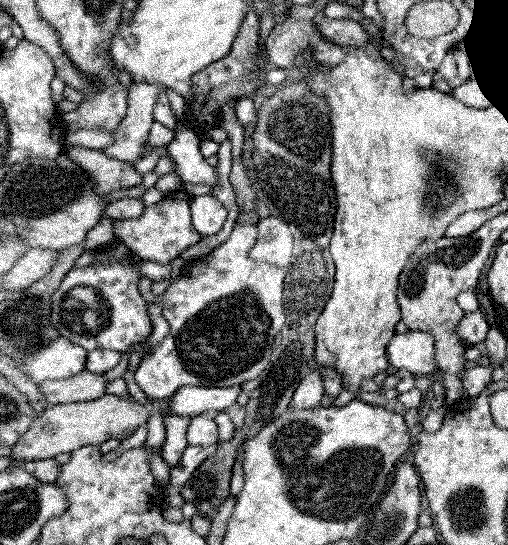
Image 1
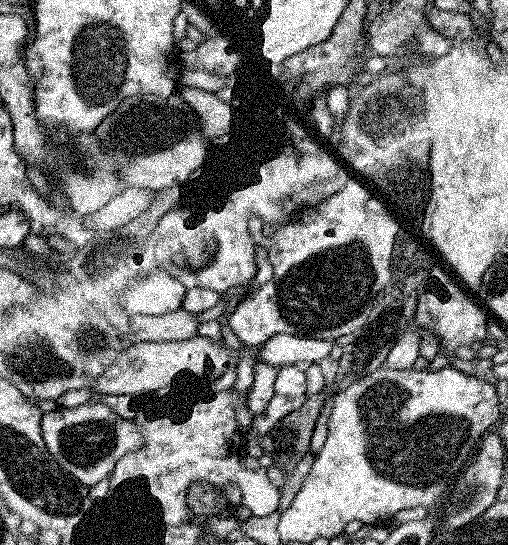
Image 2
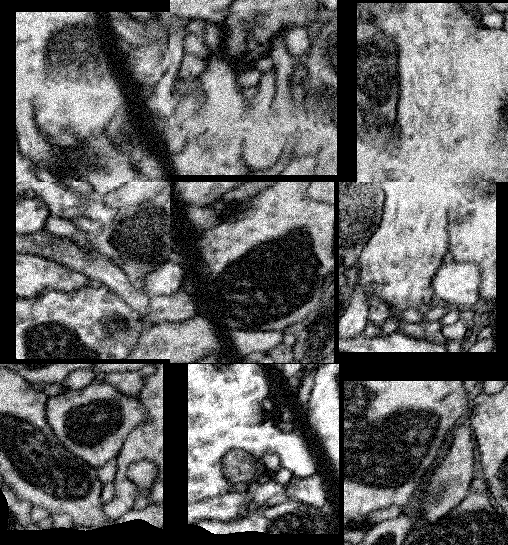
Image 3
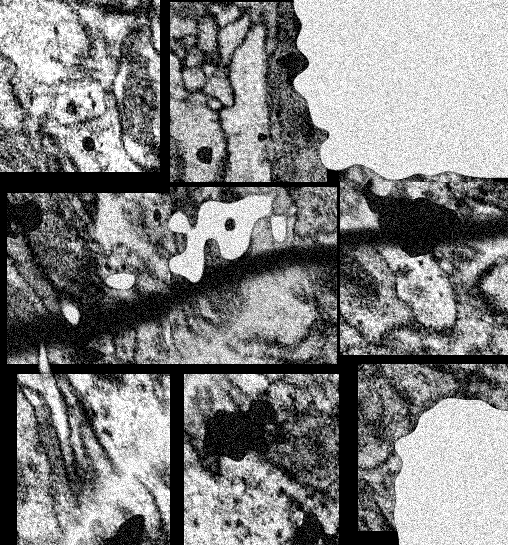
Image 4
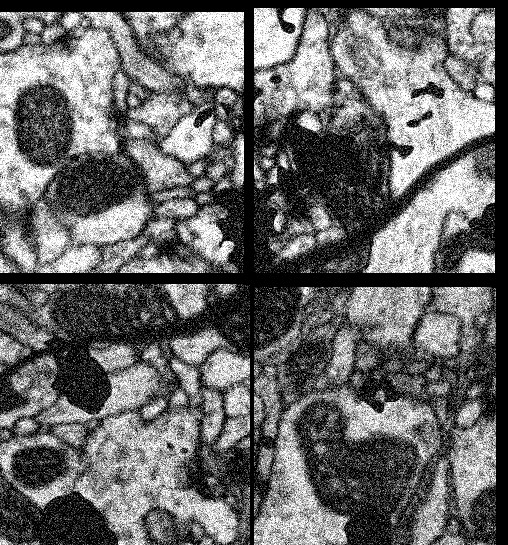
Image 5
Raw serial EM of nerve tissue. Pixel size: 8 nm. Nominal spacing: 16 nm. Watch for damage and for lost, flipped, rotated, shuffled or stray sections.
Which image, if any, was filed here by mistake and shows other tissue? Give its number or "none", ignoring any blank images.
4

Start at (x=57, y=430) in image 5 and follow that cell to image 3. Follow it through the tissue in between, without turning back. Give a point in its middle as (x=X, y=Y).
(x=129, y=383)

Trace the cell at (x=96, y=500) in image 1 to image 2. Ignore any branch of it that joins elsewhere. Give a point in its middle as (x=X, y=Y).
(x=183, y=442)

